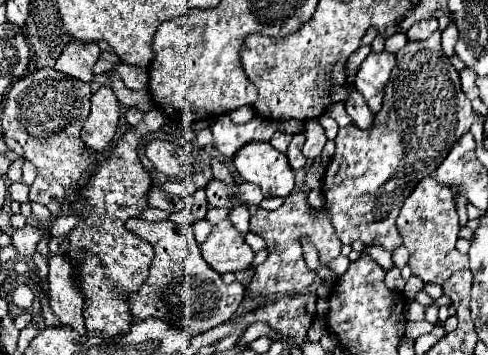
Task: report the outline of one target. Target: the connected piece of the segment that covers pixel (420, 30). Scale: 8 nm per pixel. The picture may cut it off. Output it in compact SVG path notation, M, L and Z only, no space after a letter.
M427 18L427 20L415 22L415 24L407 30L407 38L409 38L411 42L419 42L419 40L429 38L435 30L437 30L437 18Z

